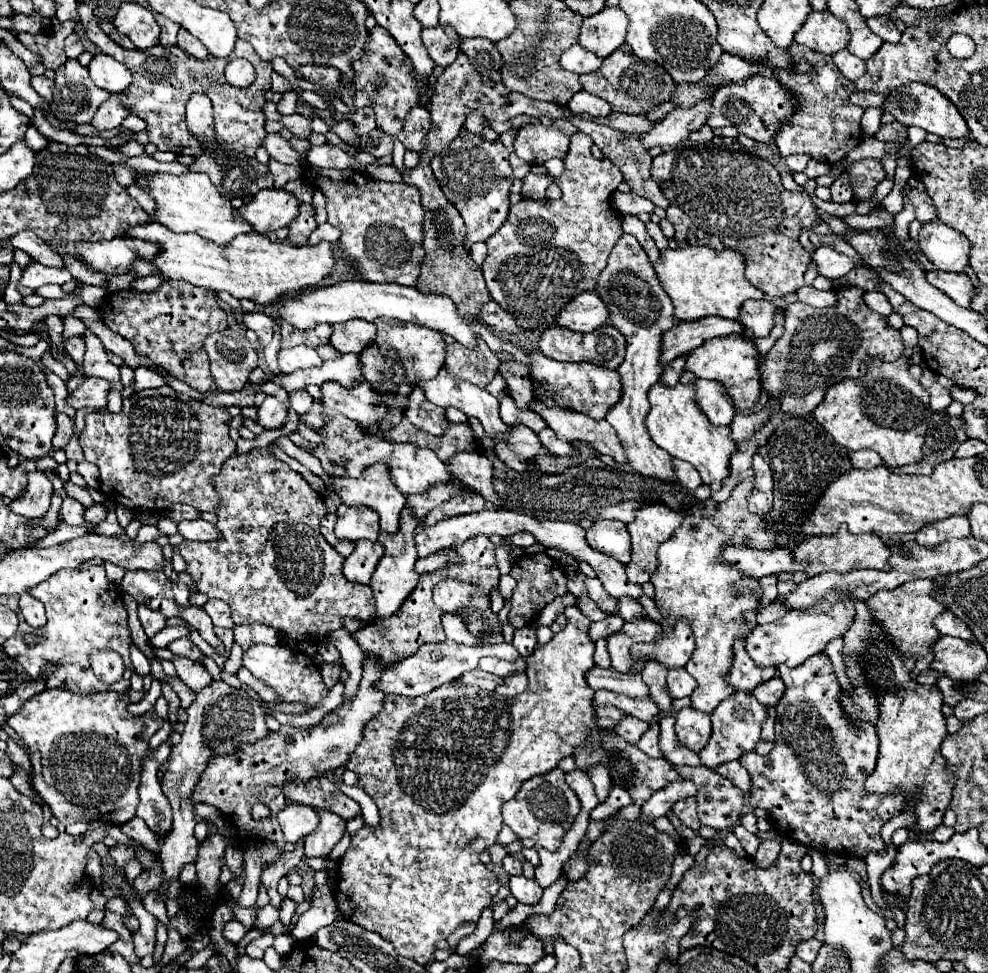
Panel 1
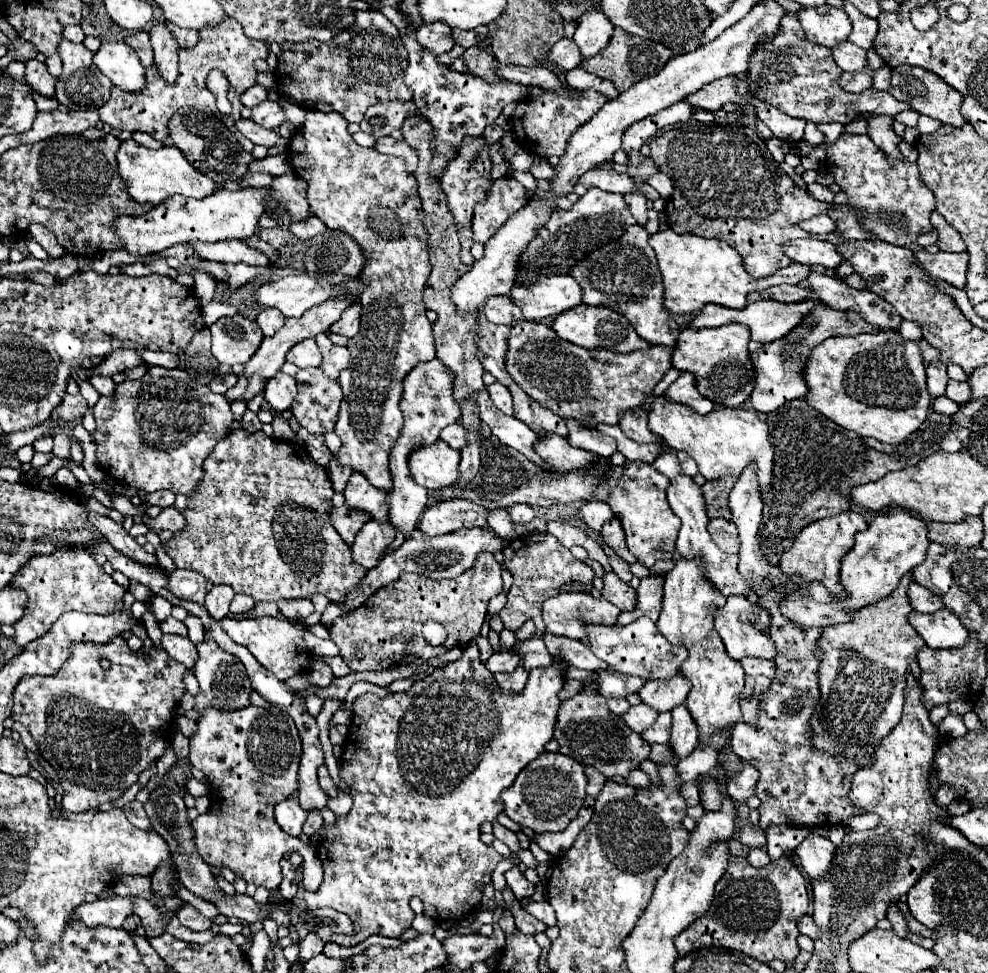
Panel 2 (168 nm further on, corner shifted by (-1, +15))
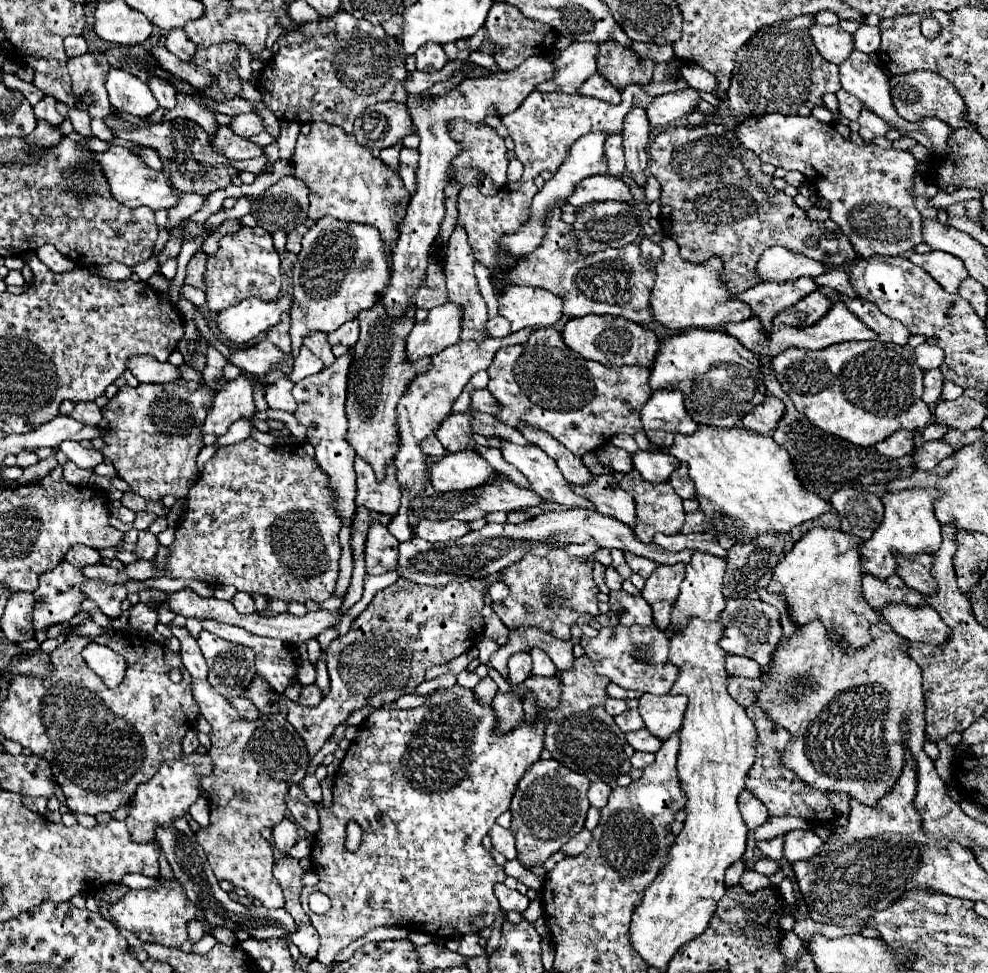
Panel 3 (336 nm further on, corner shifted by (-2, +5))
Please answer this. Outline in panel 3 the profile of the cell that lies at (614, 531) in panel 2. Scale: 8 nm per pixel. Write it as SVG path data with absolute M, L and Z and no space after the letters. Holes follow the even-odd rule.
M625 554L625 558L627 558L627 564L631 566L631 570L637 572L637 574L641 574L643 578L647 578L647 576L655 570L655 566L657 566L653 560L639 558L639 556L635 556L635 554Z

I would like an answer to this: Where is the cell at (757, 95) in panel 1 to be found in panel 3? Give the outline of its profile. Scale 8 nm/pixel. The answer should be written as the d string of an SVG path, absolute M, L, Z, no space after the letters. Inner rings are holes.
M691 88L653 98L653 102L645 108L649 124L653 128L663 128L667 124L673 124L677 118L683 118L687 112L695 110L697 100L699 100L699 94Z

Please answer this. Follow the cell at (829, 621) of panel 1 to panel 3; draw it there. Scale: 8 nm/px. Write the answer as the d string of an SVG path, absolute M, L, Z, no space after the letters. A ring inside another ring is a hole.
M911 488L911 490L899 490L899 492L885 492L883 524L873 532L871 540L867 540L861 546L863 572L875 574L877 578L883 580L891 574L897 574L897 562L893 560L893 552L913 558L915 554L921 554L921 552L933 554L935 550L939 550L941 524L935 518L935 510L933 510L933 504L939 496L941 496L941 490L935 490L935 488Z

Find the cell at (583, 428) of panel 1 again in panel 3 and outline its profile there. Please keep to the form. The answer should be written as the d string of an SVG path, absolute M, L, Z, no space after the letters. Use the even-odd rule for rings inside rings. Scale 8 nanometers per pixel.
M635 452L633 454L633 464L641 472L641 476L647 482L659 484L667 482L673 470L679 468L679 460L671 454L661 454L661 452Z

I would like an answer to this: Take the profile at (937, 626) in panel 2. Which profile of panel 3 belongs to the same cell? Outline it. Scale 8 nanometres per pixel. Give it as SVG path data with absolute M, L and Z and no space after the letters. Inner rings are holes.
M891 604L879 610L879 614L893 626L893 630L909 640L909 642L927 642L927 644L943 644L949 638L949 628L939 618L939 614L923 604L923 606L907 606L907 604Z

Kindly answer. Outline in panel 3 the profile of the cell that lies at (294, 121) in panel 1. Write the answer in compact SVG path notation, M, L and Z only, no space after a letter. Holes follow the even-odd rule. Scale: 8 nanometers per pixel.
M253 112L233 116L231 122L229 122L229 128L231 128L235 134L241 134L241 136L253 136L253 134L263 132L263 126L261 126L261 122L259 122L259 116L253 114Z

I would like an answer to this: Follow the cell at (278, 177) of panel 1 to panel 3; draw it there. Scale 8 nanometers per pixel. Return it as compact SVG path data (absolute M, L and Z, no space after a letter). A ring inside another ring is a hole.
M181 194L179 202L175 204L175 208L169 210L165 230L169 232L171 226L177 226L181 220L193 216L197 210L201 210L203 204L205 204L205 196L199 196L199 194Z

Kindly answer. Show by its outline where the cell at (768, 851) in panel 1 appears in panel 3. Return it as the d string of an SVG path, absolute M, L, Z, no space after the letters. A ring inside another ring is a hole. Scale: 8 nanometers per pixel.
M747 868L739 880L739 886L743 886L747 892L757 892L757 890L763 890L767 886L771 886L769 878L763 876L763 874L757 874L753 868Z

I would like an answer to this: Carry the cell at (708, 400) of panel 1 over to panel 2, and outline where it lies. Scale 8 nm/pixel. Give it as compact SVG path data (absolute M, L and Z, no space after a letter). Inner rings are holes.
M682 372L680 378L664 392L664 396L672 402L680 402L680 404L688 404L692 410L696 410L698 414L708 414L714 410L714 402L706 400L698 388L694 386L694 374L692 372Z

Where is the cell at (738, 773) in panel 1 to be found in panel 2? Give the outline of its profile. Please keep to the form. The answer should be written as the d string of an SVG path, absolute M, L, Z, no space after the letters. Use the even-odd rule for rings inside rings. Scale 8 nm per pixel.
M740 760L740 764L742 764L742 772L730 776L730 780L726 784L726 792L734 800L744 802L754 794L754 788L756 788L756 782L758 782L758 770L744 760Z

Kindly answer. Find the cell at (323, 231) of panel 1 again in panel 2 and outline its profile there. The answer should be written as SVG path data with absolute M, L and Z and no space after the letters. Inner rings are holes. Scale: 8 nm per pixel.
M310 216L308 220L304 220L304 222L296 222L296 224L290 226L290 232L292 232L294 236L302 238L302 240L306 240L306 238L314 238L314 234L322 234L324 230L328 230L328 228L326 228L326 226L322 224L322 220L318 220L316 216Z

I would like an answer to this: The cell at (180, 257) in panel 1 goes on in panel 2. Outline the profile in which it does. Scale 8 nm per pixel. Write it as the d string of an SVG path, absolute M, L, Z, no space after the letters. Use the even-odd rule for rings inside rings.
M192 240L188 246L204 258L204 260L216 260L222 264L248 264L256 268L268 268L272 262L264 252L258 252L256 248L250 248L242 240L222 240L214 244Z

